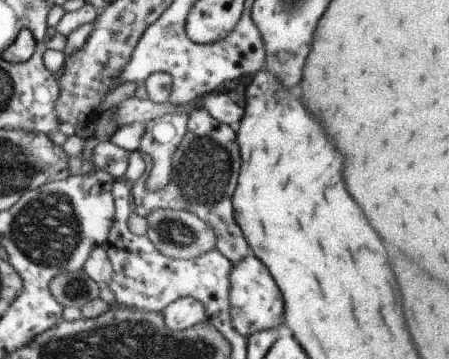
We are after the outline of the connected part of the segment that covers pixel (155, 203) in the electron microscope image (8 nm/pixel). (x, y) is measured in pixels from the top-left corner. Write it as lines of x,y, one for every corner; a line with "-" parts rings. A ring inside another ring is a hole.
202,110
192,112
187,119
186,132
173,154
172,164
172,180
158,192
150,192
145,187
146,174
138,182
129,184
132,212
141,217
147,217
154,209
191,212
214,231
217,238
215,248
232,265
238,264
246,255
250,255
248,243
234,220
233,206
230,204
240,168
238,144
232,129
210,118

